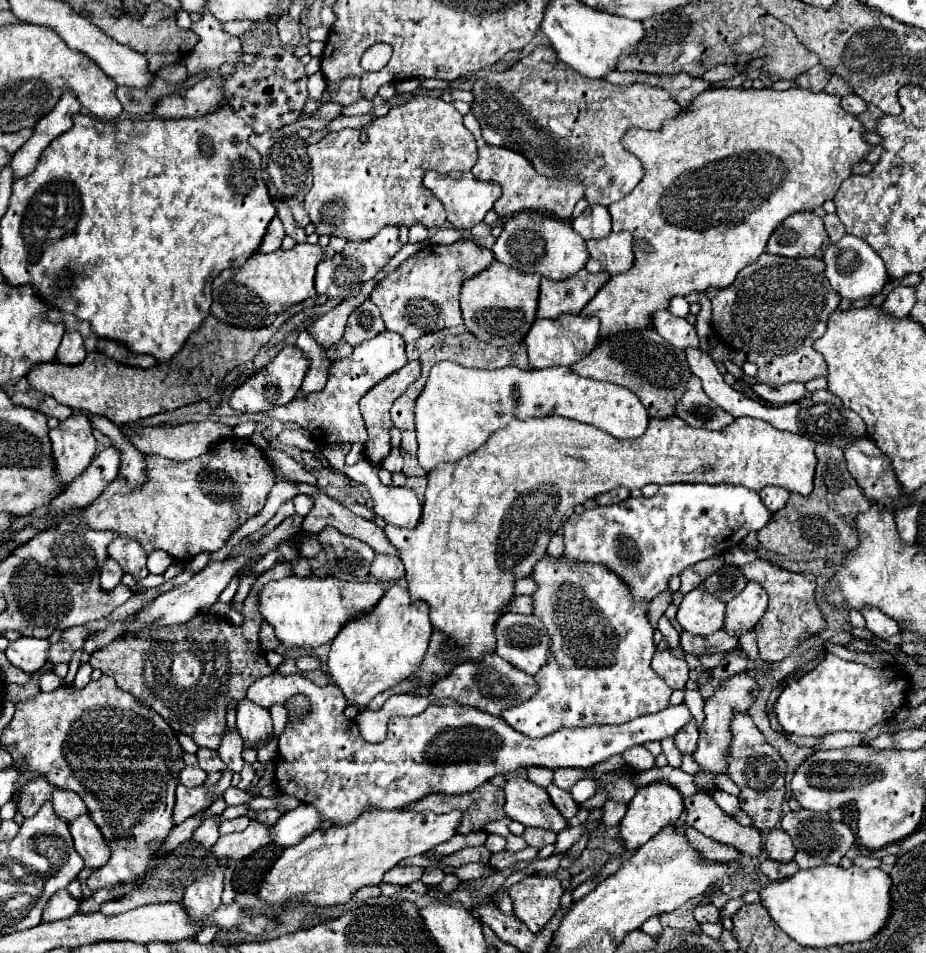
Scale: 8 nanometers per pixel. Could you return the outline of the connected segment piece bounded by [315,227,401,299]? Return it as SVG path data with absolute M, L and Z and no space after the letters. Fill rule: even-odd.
M383 227L375 237L367 241L347 241L341 253L333 255L331 259L323 259L317 265L315 273L315 289L319 295L327 295L333 299L349 299L353 297L361 283L367 279L373 279L401 249L399 243L399 229L397 227Z

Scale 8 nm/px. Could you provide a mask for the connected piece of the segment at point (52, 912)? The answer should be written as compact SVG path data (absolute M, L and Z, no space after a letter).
M59 891L55 893L55 897L51 897L43 909L43 923L51 923L51 921L59 921L59 919L67 919L71 917L79 907L79 901L73 899L67 891Z

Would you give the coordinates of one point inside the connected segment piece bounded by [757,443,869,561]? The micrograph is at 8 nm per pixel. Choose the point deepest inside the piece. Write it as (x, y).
(807, 528)

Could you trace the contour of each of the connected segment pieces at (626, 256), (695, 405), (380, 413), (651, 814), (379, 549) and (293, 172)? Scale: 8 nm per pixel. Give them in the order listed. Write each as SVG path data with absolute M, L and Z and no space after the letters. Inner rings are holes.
M619 231L611 233L603 239L587 241L589 261L585 269L589 273L607 271L611 275L623 273L633 265L633 249L631 249L631 233Z
M695 375L689 379L687 391L677 405L677 417L699 429L723 429L733 421L727 411L719 409L719 405L707 397L699 377Z
M409 361L403 369L395 371L393 375L385 377L383 381L379 381L375 387L371 387L359 401L359 409L361 409L361 415L365 419L365 427L367 427L367 433L369 433L369 439L365 441L363 445L363 453L365 453L365 459L375 463L375 465L381 465L381 461L391 453L391 437L389 437L389 429L393 427L393 421L389 417L389 409L393 405L393 401L407 389L407 385L411 381L415 381L417 377L421 375L421 363L419 361Z
M653 781L649 785L643 785L643 787L639 787L637 795L629 801L629 809L627 809L627 813L619 825L621 827L619 837L625 841L627 849L637 849L643 843L647 843L653 835L657 835L663 827L675 825L681 811L683 811L683 797L671 783Z
M317 487L317 491L311 495L313 507L309 515L303 519L303 529L311 533L319 533L325 527L335 527L343 535L355 537L367 543L375 553L395 553L393 545L387 541L383 529L373 521L353 515L347 507L343 507L339 501L331 499L323 489Z
M267 131L263 135L255 135L253 133L249 137L249 143L263 157L263 163L261 163L261 167L263 167L263 179L265 179L265 185L267 185L271 197L285 201L287 207L293 211L295 223L299 227L307 227L309 225L309 217L307 217L307 211L303 209L303 197L311 189L313 171L311 171L311 161L309 161L309 155L307 155L305 141L297 133Z

